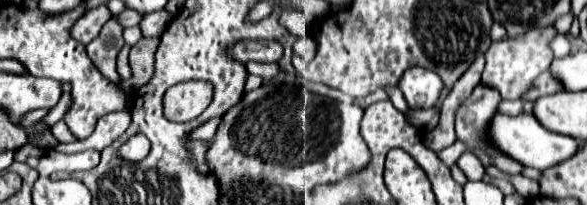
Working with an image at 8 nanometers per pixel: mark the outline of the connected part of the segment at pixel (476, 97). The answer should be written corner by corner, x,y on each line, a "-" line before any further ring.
478,85
474,89
474,93
460,105
460,111
456,113
456,137
468,147
468,149
480,149
482,153
486,153
492,159
492,165
498,167
500,171
504,171
506,175
520,175
522,173
522,163
516,163
516,159
510,159
508,155
504,155
490,139
490,121
492,117
498,113
498,105
500,105
502,97
496,89
486,87
486,85

